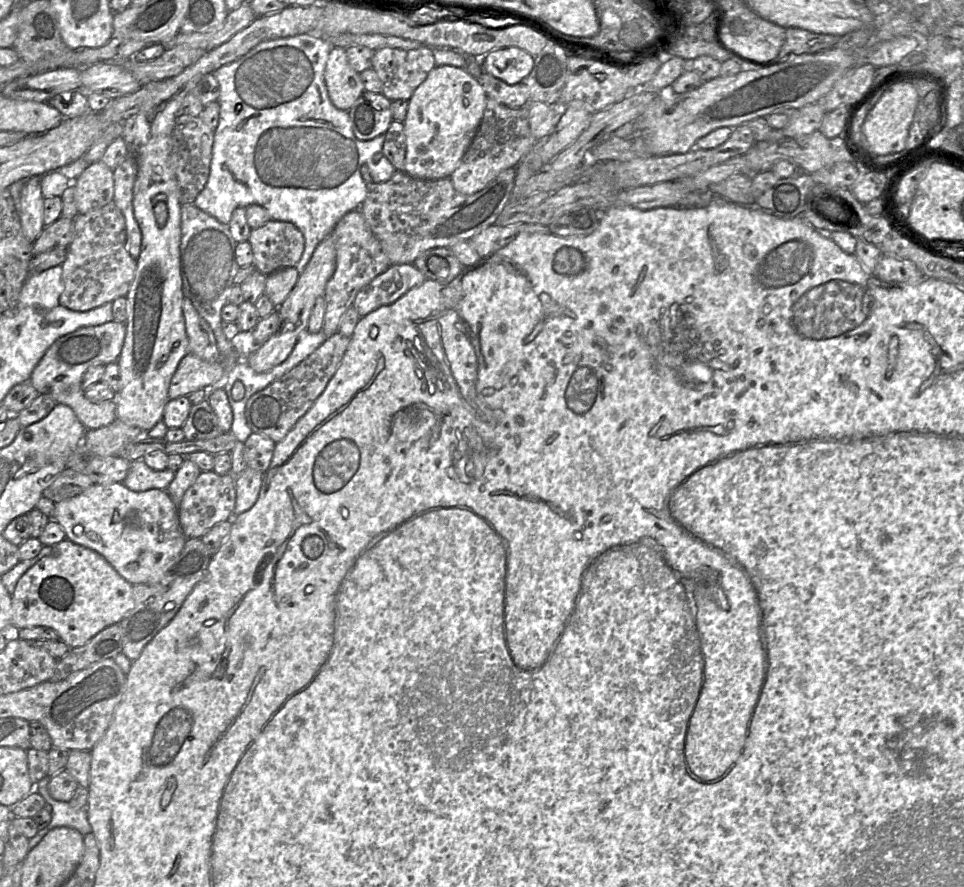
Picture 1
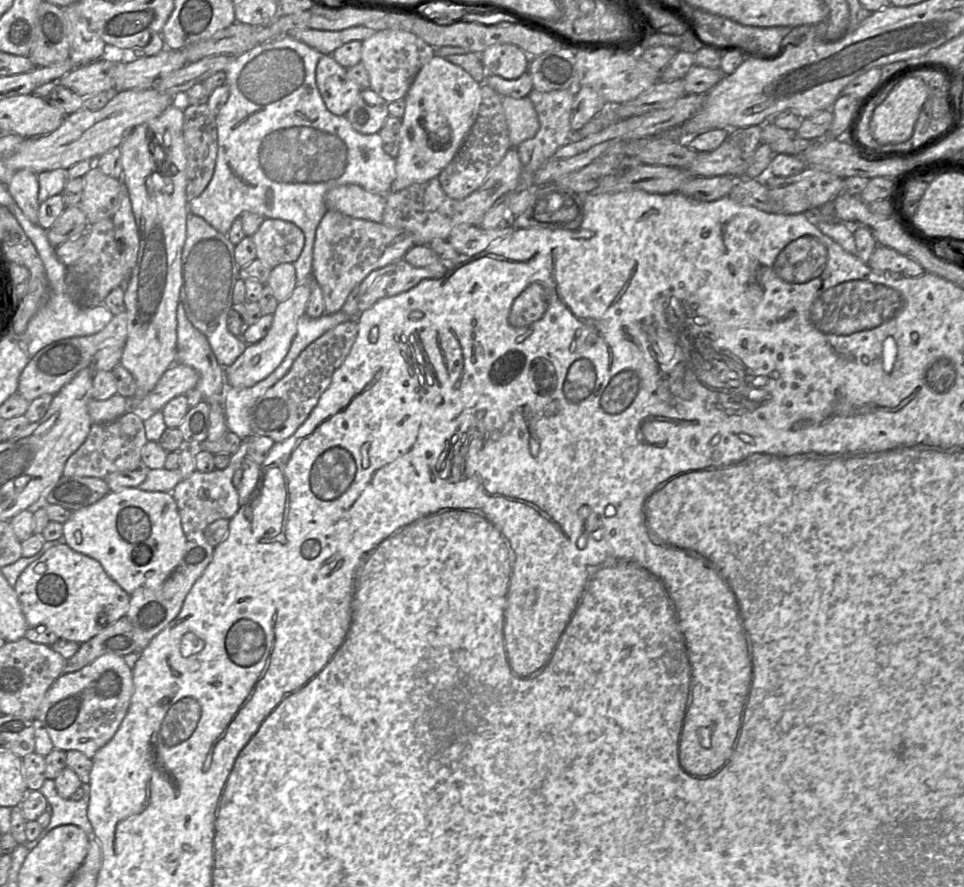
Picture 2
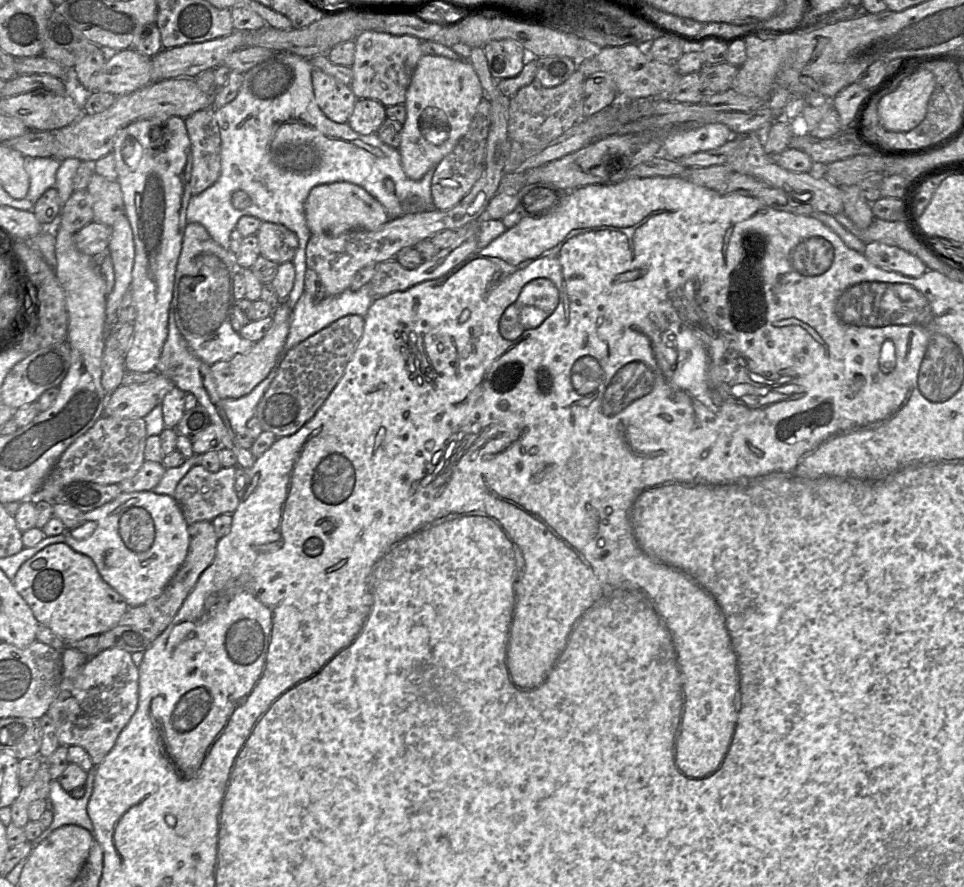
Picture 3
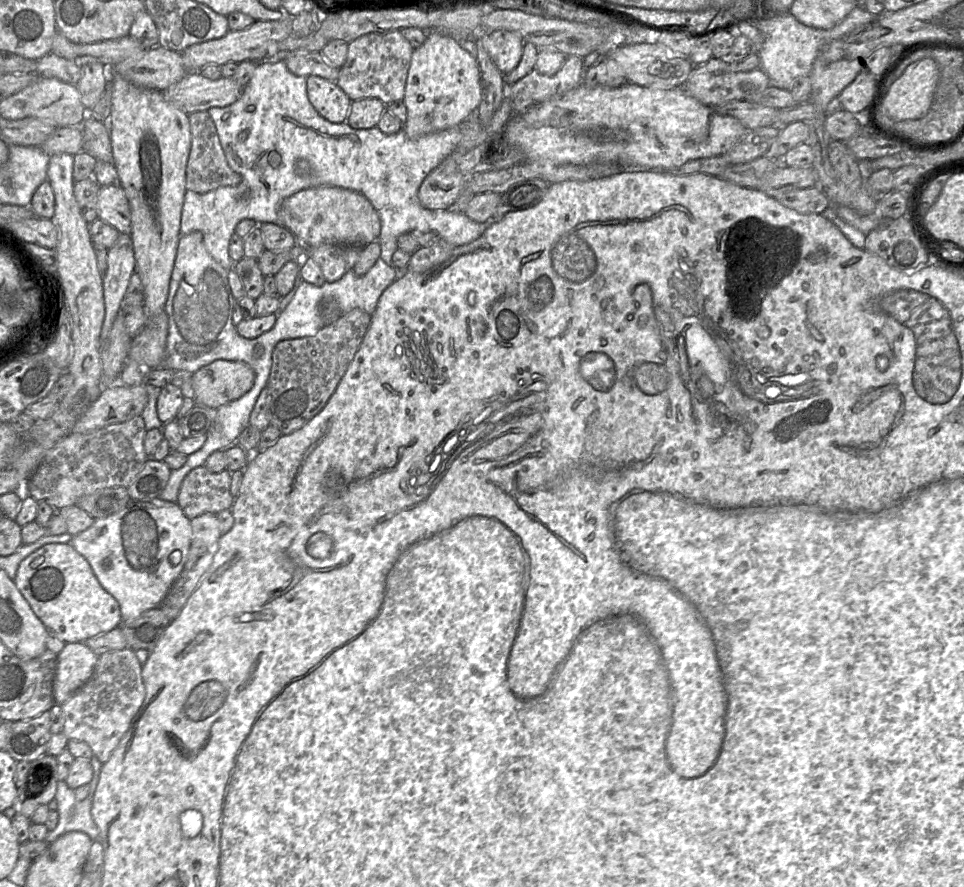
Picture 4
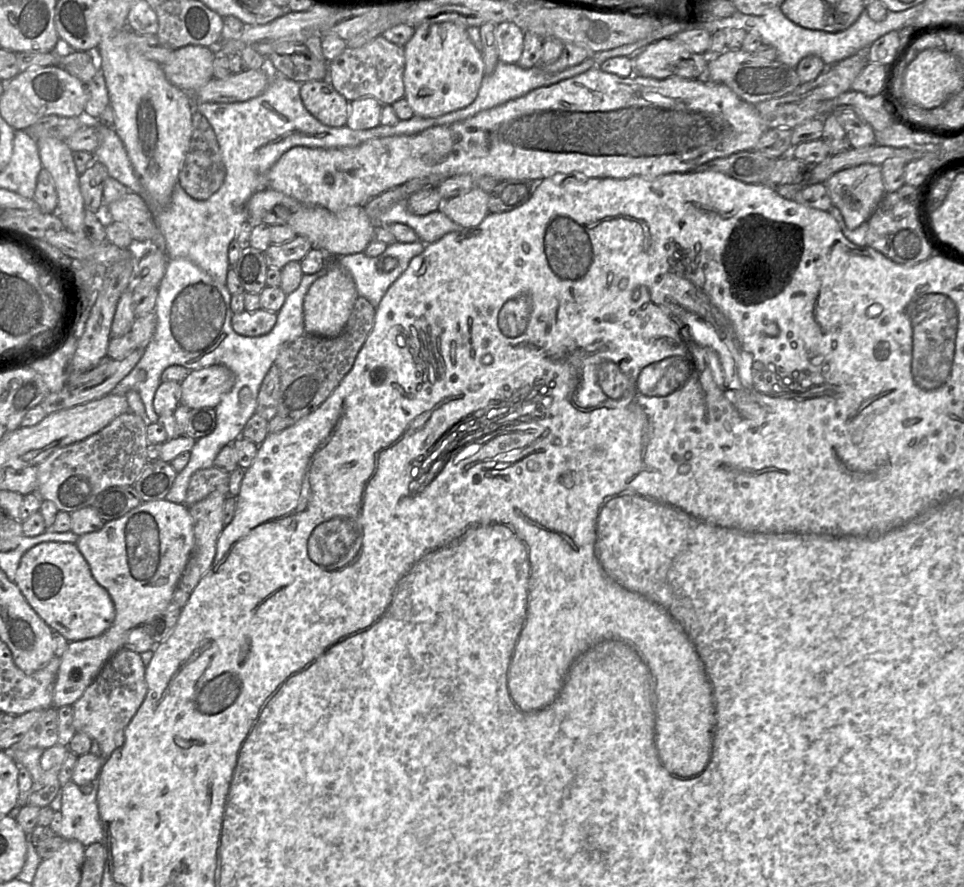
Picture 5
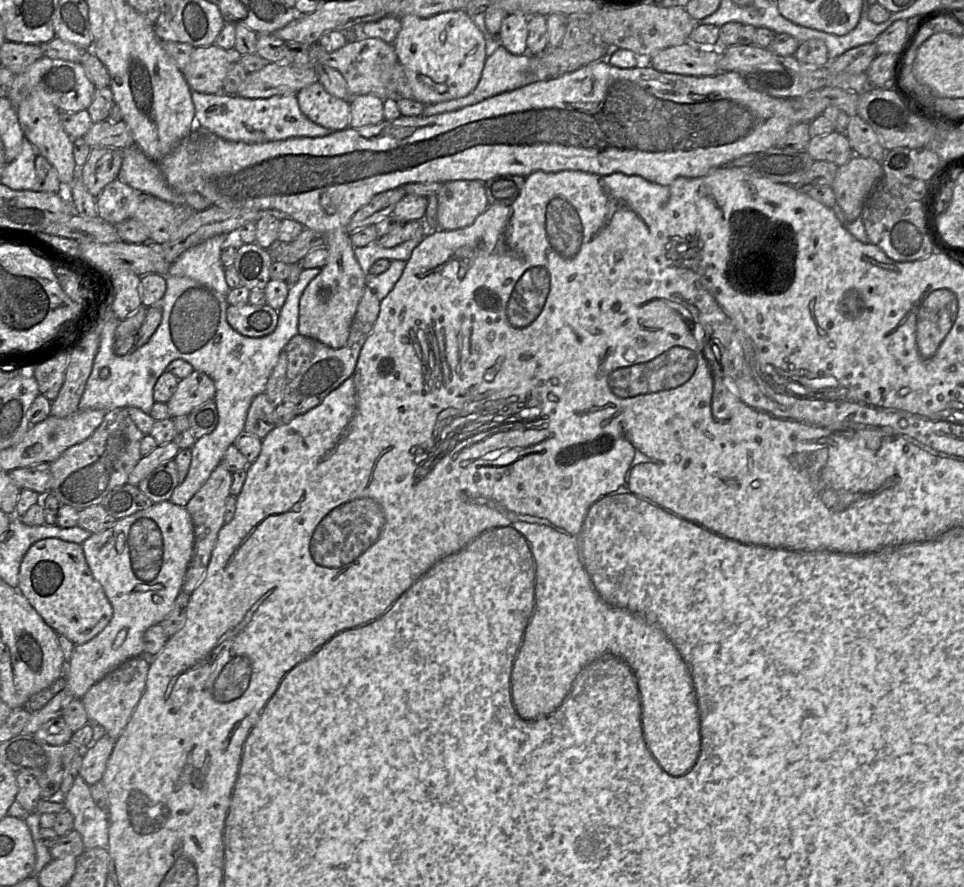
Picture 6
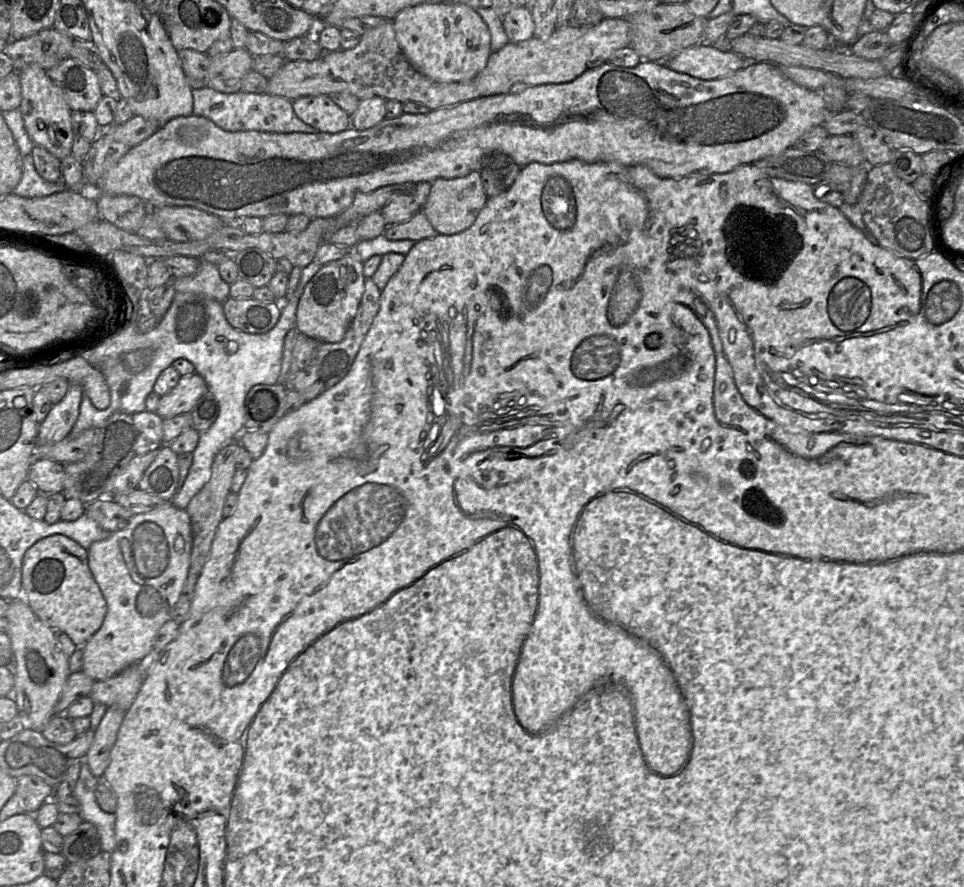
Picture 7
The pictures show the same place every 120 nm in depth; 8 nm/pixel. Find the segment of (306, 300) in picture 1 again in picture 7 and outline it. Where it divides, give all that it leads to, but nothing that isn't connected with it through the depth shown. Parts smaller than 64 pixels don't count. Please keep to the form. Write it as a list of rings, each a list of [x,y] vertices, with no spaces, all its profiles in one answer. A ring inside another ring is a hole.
[[[198,373],[181,376],[177,385],[160,397],[155,413],[163,419],[189,414],[207,390],[204,378]]]

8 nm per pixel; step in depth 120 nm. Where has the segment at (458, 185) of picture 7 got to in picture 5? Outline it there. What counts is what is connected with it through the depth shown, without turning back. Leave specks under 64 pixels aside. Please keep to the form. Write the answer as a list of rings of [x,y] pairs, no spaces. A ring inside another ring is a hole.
[[[473,189],[445,200],[440,210],[462,229],[471,229],[477,227],[490,213],[488,201],[488,193]]]

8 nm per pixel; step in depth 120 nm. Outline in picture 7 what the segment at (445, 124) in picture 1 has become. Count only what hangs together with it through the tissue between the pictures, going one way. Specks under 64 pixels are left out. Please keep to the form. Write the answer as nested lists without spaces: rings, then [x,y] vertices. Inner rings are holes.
[[[424,3],[399,12],[393,19],[397,42],[410,64],[425,77],[443,83],[468,82],[486,66],[491,52],[490,31],[475,9],[460,3]]]

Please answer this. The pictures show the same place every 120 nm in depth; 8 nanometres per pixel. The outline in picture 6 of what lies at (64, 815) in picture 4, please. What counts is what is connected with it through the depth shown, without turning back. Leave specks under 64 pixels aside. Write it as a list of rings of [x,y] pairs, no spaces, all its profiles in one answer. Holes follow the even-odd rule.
[[[78,775],[65,796],[65,809],[74,817],[74,830],[82,836],[85,849],[108,847],[109,815],[94,802],[90,786]]]

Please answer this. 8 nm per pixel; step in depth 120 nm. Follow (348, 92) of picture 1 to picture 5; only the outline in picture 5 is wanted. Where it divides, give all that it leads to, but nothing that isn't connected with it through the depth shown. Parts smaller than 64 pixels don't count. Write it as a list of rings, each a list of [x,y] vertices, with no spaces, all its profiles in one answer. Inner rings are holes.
[[[329,81],[301,83],[300,96],[305,108],[323,125],[336,128],[346,125],[350,102]]]

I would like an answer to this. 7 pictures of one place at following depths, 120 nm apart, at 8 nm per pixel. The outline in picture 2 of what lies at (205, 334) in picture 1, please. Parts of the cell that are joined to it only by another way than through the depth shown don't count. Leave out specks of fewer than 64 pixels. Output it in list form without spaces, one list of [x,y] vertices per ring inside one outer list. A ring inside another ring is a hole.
[[[181,302],[177,306],[176,363],[194,368],[199,380],[195,386],[208,404],[223,404],[226,389],[225,368],[217,361],[206,336],[188,320]]]

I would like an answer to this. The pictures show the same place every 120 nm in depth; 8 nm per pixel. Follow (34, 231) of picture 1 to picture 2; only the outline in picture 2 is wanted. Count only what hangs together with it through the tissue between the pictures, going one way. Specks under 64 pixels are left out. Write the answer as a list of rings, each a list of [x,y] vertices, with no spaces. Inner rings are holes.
[[[26,169],[19,170],[5,185],[25,216],[31,222],[38,223],[40,203],[38,201],[39,182],[37,174]]]

